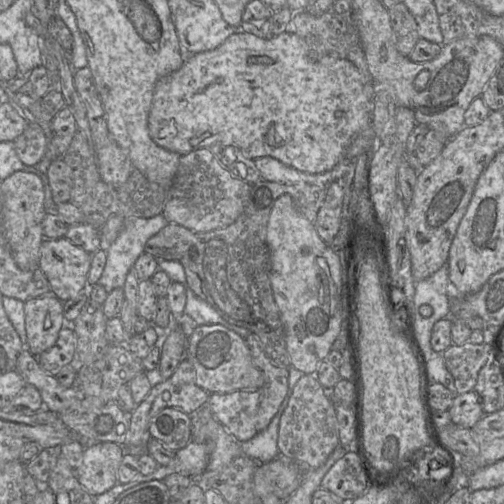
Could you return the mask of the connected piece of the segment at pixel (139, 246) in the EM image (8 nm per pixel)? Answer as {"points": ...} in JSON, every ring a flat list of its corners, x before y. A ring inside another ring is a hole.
{"points":[[161,214,153,217,124,217,124,225,111,245,103,245,101,249,106,251,106,264,102,275,97,283,102,285,106,292,109,293,115,288,123,288,125,279,129,271,132,269,137,258,143,253,147,240,158,233,162,228,168,225,168,221]]}

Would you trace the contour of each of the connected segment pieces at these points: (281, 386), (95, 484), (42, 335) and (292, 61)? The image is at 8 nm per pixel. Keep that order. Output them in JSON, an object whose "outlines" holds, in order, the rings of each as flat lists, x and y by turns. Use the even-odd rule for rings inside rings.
{"outlines":[[[250,333,245,340,249,347,254,365,262,372,264,376,263,386,260,388,243,388,241,390,236,390,229,393,211,393,207,401,207,404,215,419,219,421,219,423,239,442,250,440,269,425,286,396,289,377,288,368,278,367,269,360,256,334]],[[113,442,89,443,86,445,82,455,82,463,75,470,75,474,88,494,92,497,103,494,118,483,118,469,124,454,125,448]],[[51,291,24,302,25,329,29,352,38,357,54,345,64,325,63,302]],[[237,29,217,48,187,55,178,70,157,81,148,115,148,130,150,137,158,146,180,155,200,148,210,148,215,143,231,144,239,148,242,154,249,159,254,160,263,156,271,156,299,171,317,174,333,169,344,156,353,137,372,127,372,119,373,100,370,101,365,96,361,75,350,61,337,57,324,57,317,61,312,60,309,57,309,49,306,42,289,30,272,38,259,38]]]}

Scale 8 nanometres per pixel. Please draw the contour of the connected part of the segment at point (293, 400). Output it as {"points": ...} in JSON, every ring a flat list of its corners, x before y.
{"points":[[314,374,302,375,295,384,288,405,280,418,277,440,279,457,298,463,301,466,301,470,306,471,323,465,339,445,335,404,330,398,329,391,323,388]]}

